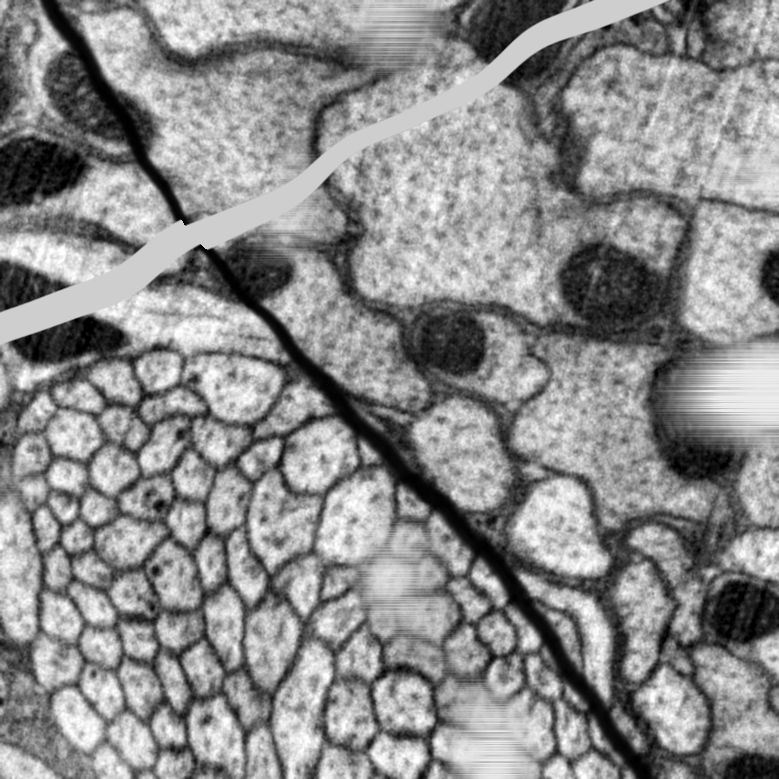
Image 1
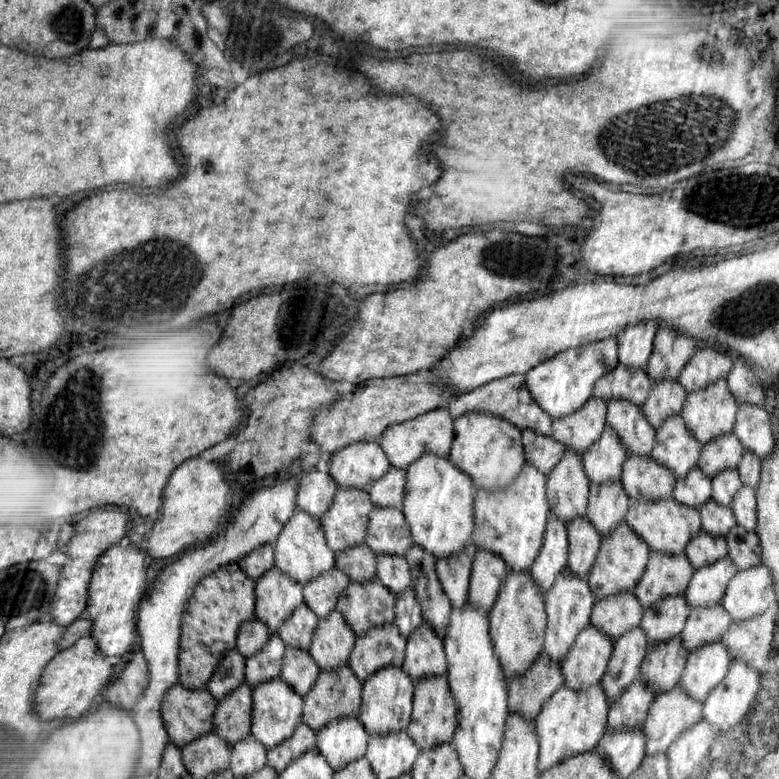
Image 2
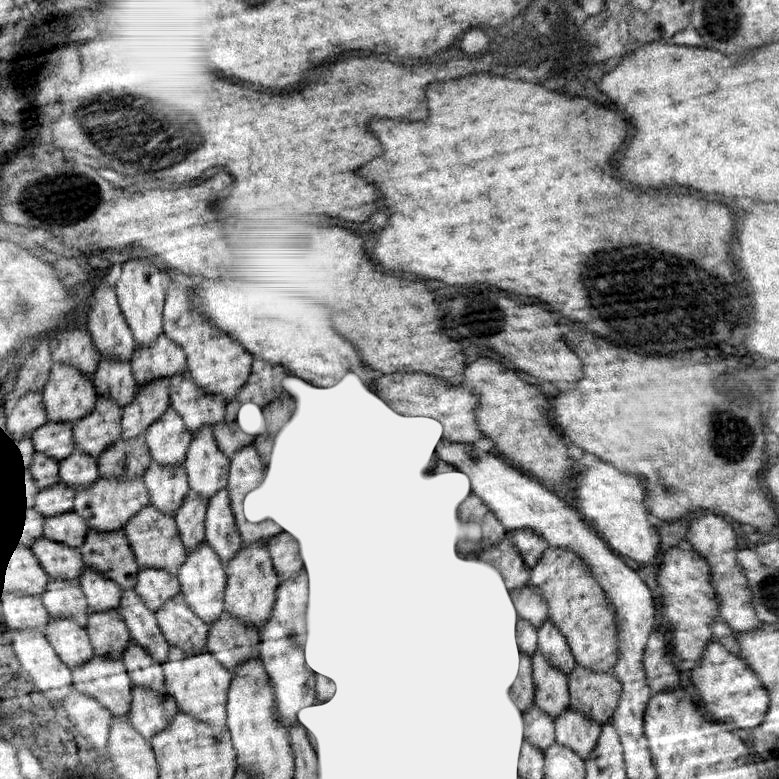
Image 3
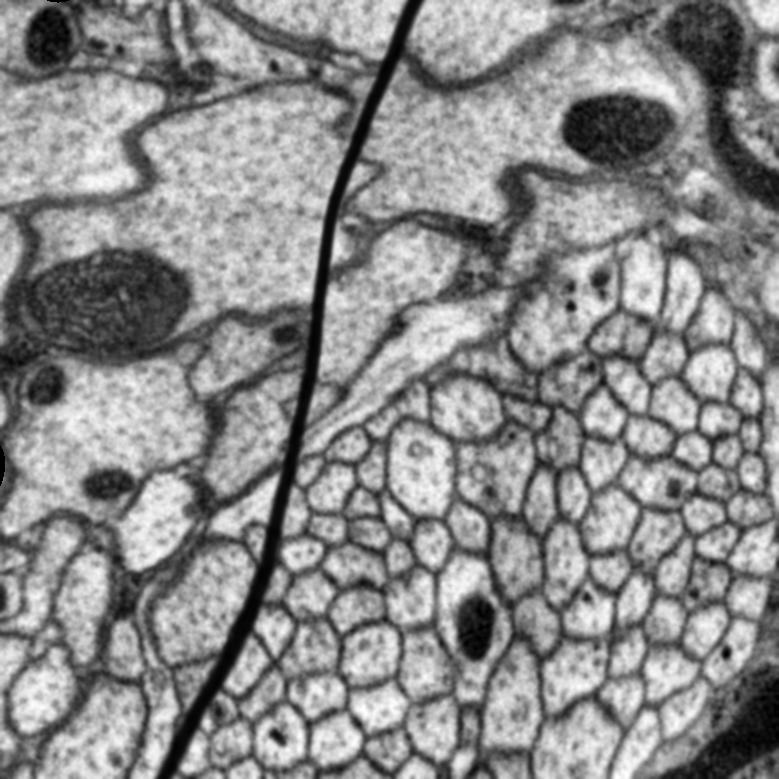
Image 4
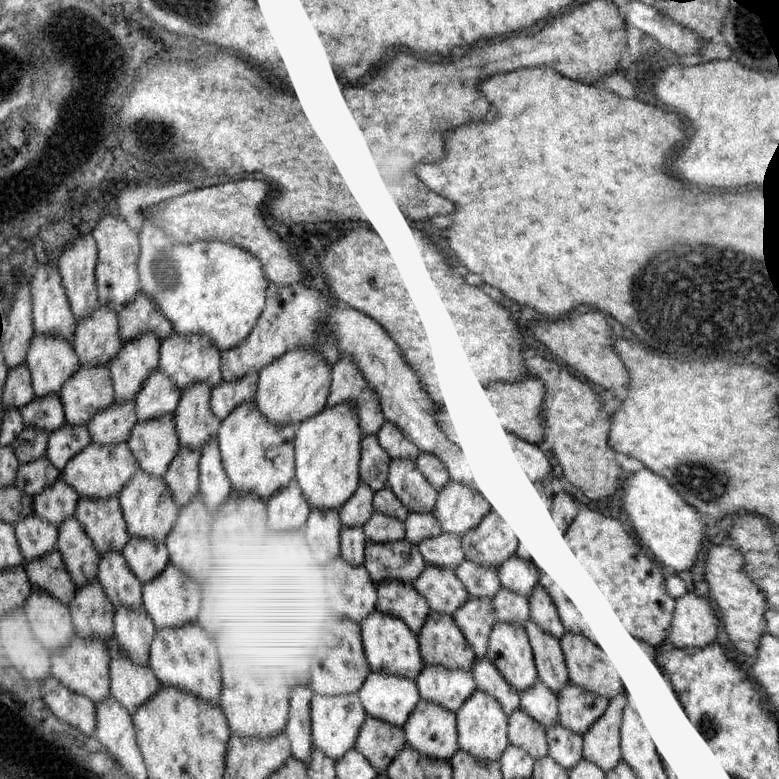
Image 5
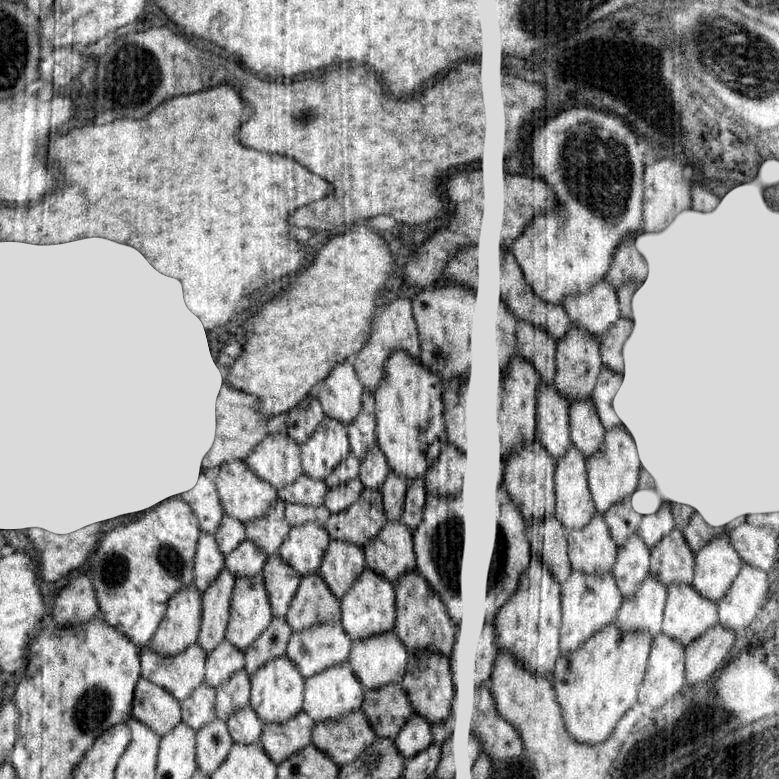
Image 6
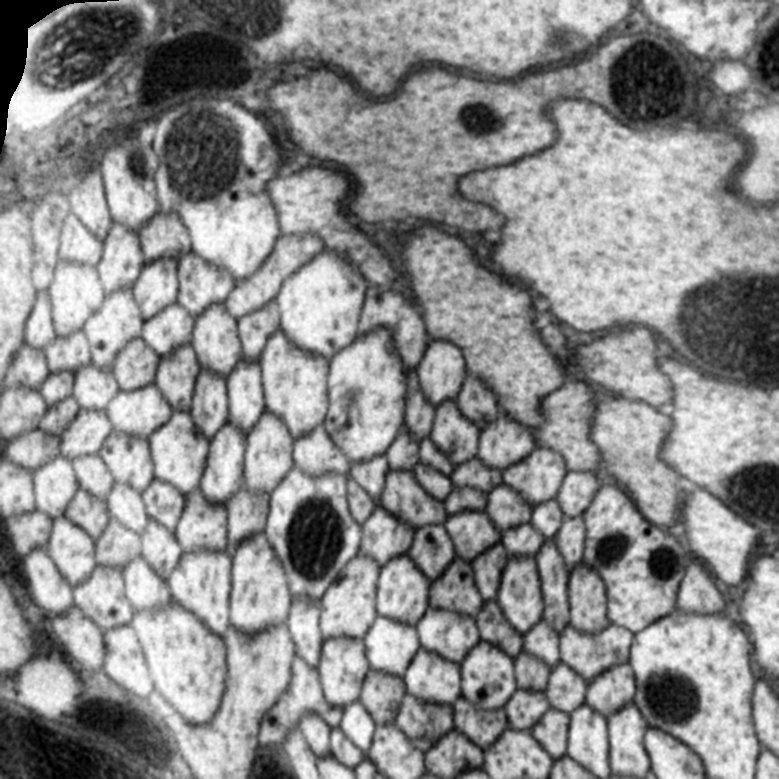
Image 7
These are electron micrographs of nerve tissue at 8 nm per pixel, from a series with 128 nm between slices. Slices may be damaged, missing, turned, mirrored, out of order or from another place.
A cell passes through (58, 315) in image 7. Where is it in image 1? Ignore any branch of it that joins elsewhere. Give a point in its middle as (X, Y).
(77, 435)

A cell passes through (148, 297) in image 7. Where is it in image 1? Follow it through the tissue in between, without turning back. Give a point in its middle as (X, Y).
(170, 439)

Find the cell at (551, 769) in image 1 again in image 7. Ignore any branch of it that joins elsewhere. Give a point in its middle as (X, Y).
(543, 641)

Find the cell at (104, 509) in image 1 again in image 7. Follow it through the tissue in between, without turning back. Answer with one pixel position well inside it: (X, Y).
(96, 389)

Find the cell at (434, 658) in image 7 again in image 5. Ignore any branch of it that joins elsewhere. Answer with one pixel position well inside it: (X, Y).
(433, 730)

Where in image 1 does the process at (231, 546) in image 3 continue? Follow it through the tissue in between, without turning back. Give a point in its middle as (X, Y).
(244, 572)

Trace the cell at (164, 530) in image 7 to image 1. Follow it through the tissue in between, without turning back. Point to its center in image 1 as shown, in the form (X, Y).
(168, 731)

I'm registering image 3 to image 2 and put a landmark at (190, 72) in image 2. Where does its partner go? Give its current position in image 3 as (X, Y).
(587, 71)

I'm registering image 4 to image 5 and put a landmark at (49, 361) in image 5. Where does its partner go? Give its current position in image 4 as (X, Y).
(713, 347)

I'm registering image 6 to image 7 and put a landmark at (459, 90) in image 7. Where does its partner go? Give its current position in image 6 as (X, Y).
(306, 90)

